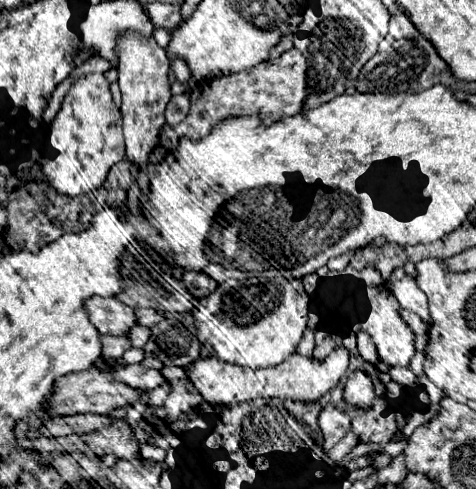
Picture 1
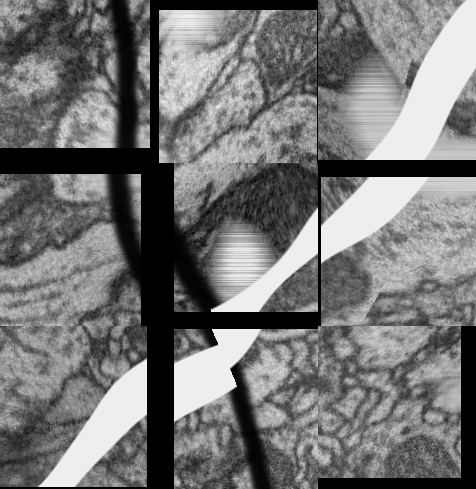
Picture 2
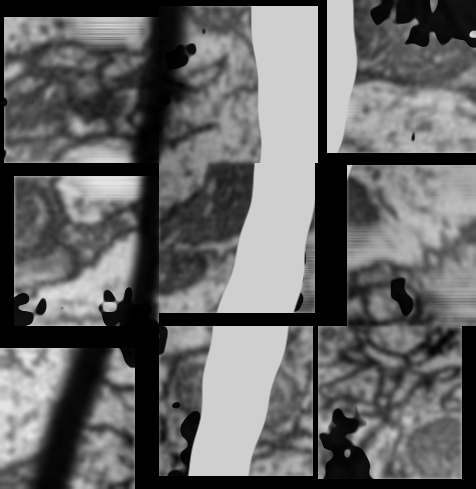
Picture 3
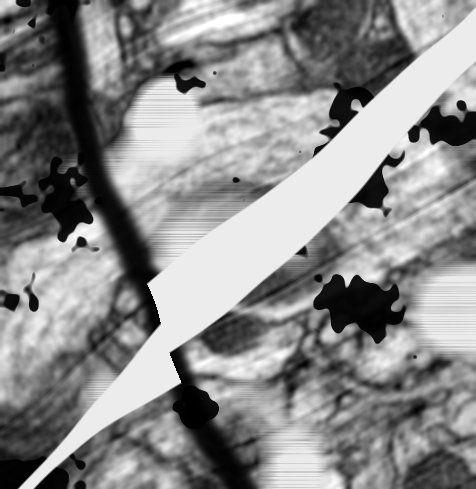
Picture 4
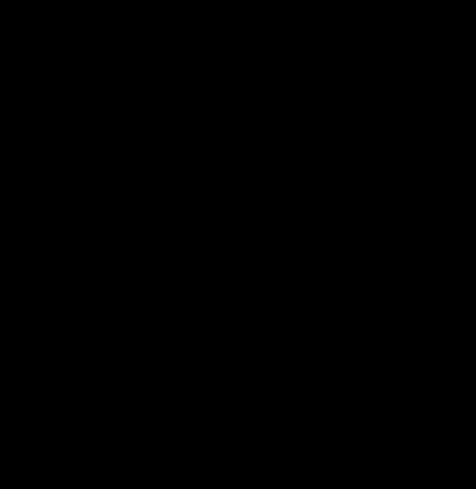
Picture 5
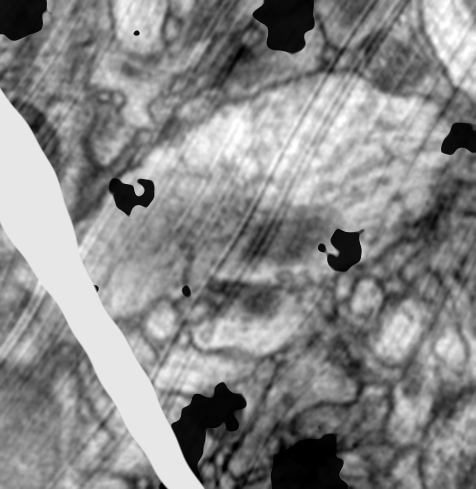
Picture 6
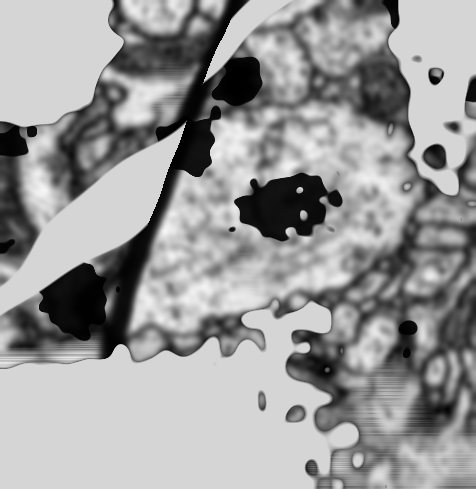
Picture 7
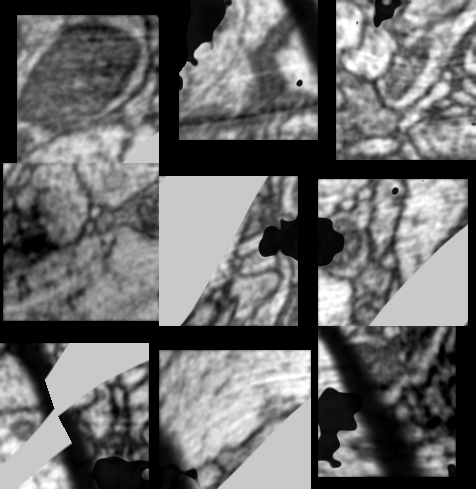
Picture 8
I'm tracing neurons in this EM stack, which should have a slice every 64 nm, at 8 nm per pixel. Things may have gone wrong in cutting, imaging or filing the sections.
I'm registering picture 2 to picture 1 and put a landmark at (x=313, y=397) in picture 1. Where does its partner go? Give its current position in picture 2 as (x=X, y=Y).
(x=294, y=433)

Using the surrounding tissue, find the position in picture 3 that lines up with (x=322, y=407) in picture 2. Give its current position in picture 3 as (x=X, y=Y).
(x=344, y=383)

